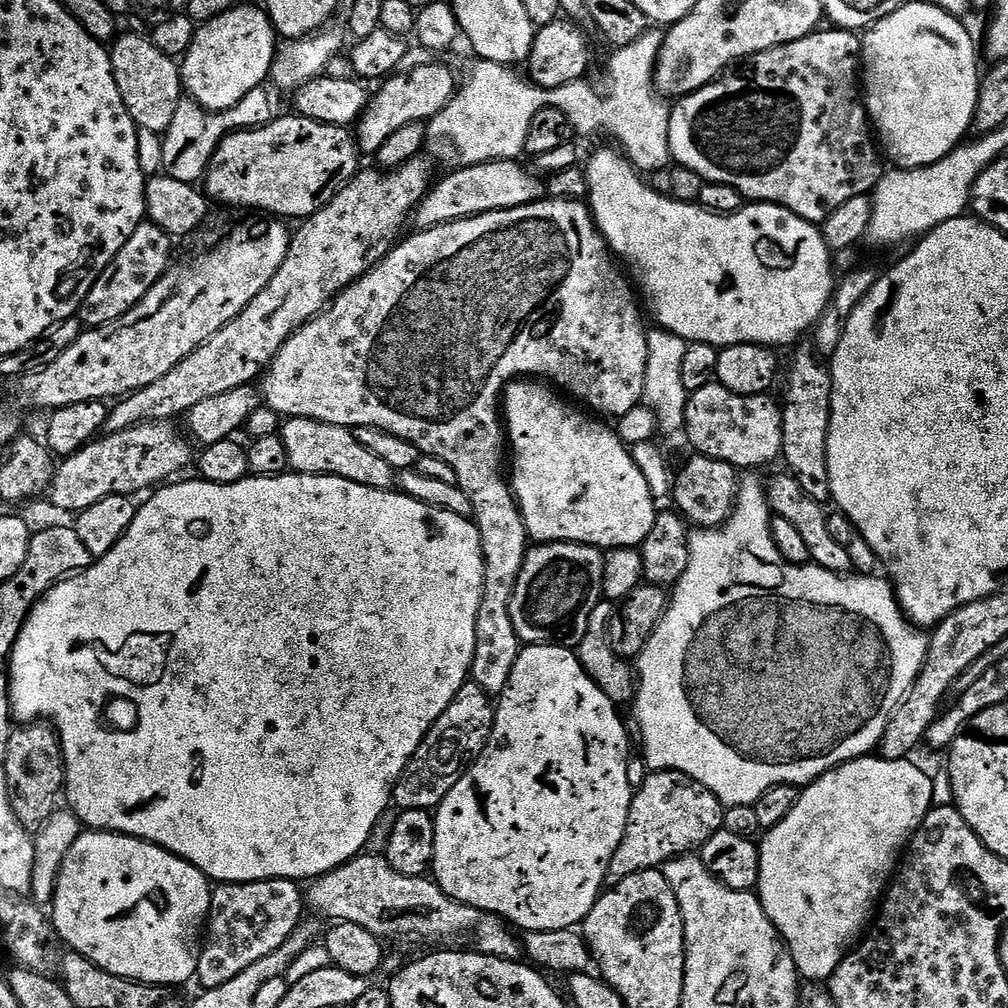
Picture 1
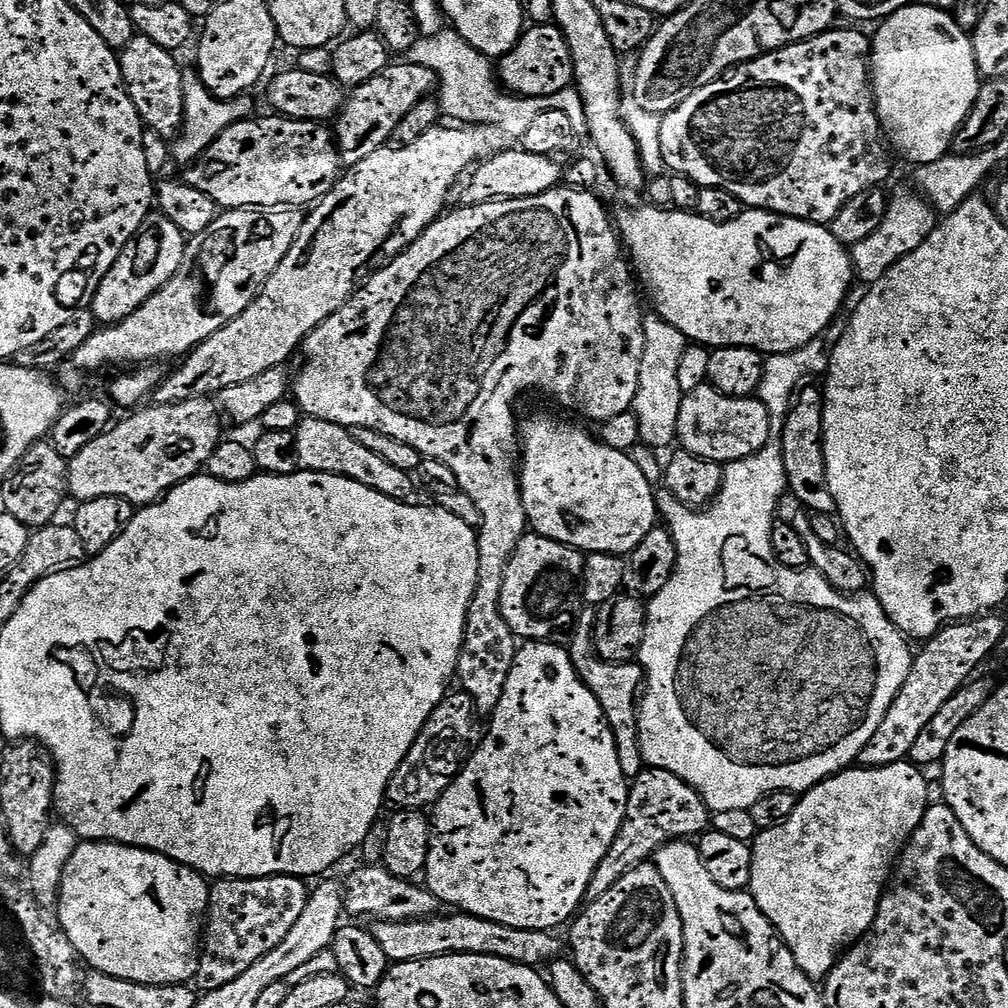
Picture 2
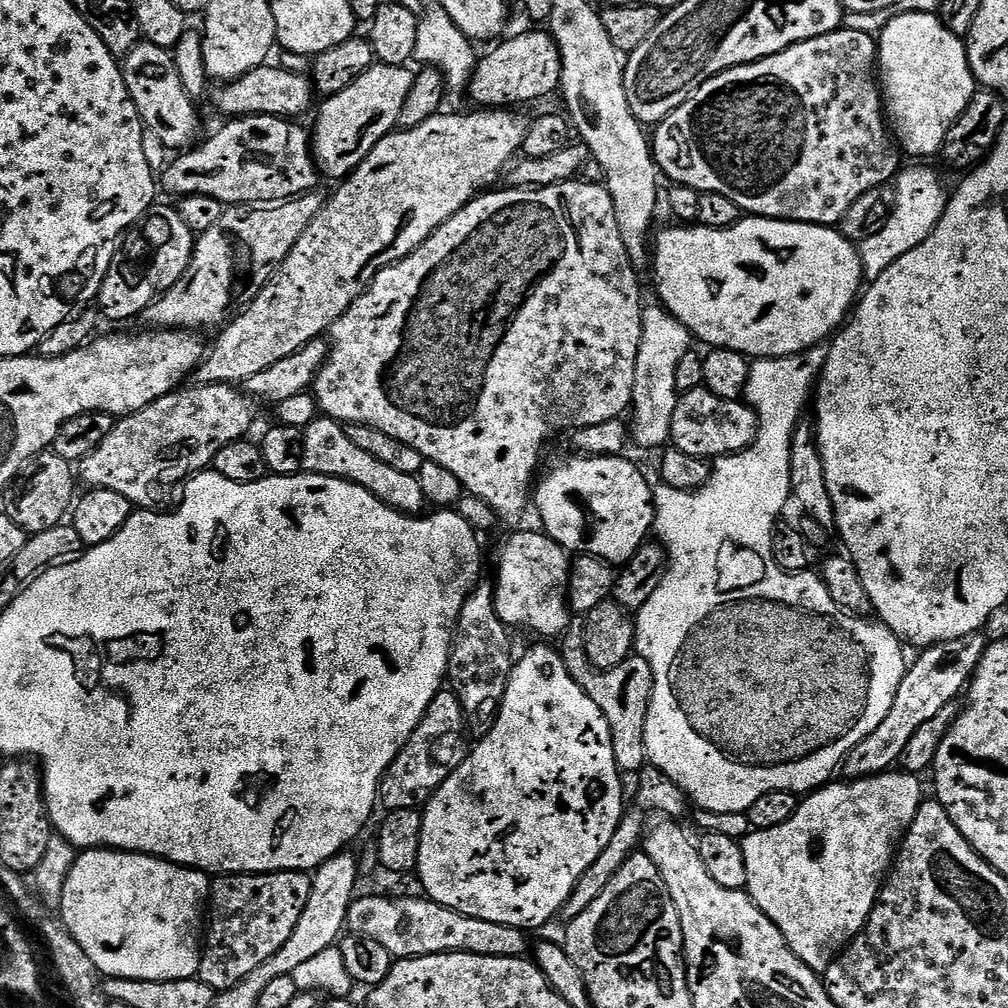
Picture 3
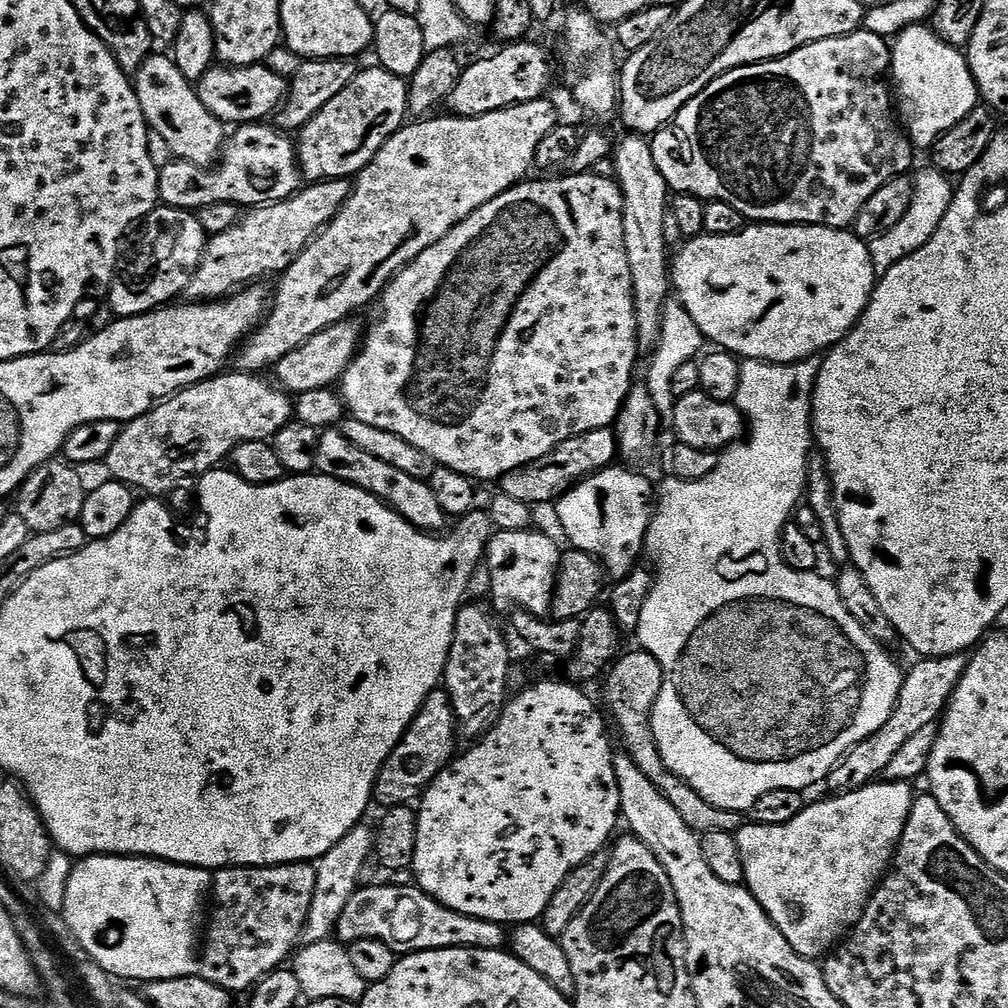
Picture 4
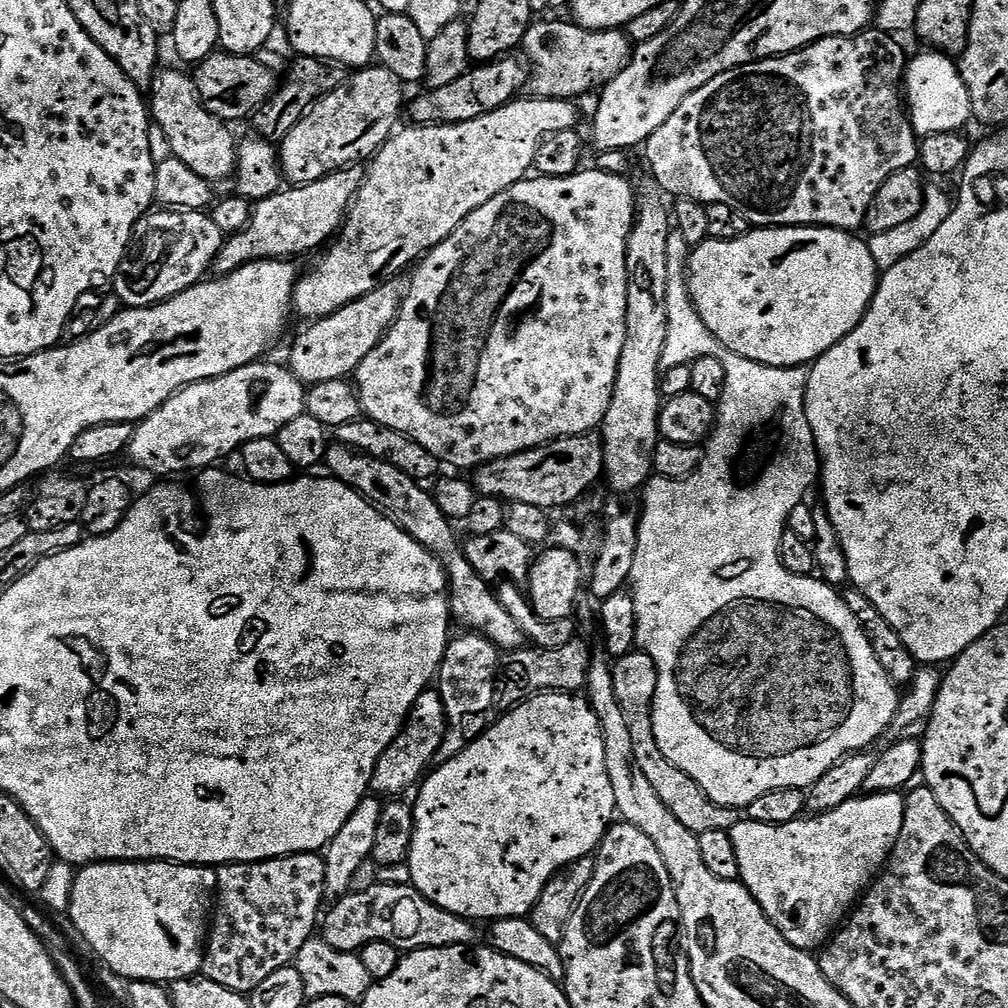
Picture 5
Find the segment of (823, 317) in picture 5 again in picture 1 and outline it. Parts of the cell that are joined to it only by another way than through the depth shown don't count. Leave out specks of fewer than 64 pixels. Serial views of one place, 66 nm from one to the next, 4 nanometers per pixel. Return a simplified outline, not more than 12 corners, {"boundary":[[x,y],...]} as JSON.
{"boundary":[[615,147],[592,221],[659,327],[792,344],[838,283],[817,225],[660,195]]}

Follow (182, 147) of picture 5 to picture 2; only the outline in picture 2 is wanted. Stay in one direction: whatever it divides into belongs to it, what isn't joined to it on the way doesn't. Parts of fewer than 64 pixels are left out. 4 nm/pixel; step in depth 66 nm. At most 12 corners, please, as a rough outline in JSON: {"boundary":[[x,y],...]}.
{"boundary":[[133,35],[119,53],[124,89],[165,138],[184,121],[171,51]]}

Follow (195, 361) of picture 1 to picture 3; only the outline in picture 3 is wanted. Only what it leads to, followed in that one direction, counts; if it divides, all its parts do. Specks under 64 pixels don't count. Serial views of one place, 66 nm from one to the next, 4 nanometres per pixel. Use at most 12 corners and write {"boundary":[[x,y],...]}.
{"boundary":[[512,110],[390,133],[194,373],[240,386],[521,155]]}

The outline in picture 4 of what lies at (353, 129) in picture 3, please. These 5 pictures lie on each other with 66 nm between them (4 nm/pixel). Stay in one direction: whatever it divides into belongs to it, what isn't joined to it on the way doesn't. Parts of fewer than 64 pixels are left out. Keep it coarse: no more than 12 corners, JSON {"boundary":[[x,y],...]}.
{"boundary":[[357,71],[300,129],[303,179],[348,180],[408,116],[408,80]]}

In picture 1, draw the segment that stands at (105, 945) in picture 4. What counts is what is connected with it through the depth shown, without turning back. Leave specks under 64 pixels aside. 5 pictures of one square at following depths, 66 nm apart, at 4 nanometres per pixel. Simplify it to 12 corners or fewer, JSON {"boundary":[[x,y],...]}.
{"boundary":[[84,830],[50,905],[127,980],[196,975],[213,885],[173,852]]}

